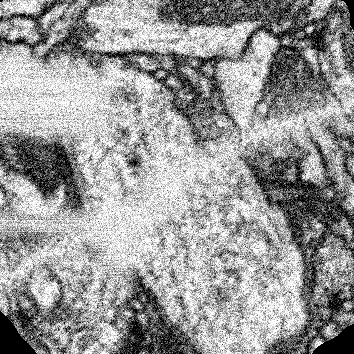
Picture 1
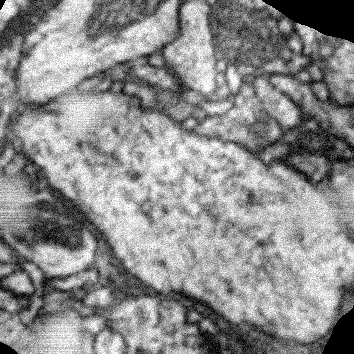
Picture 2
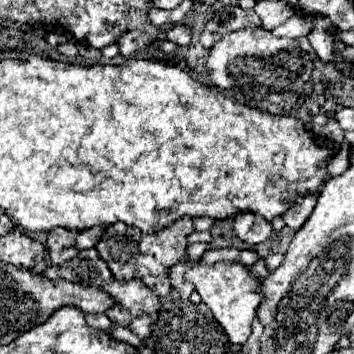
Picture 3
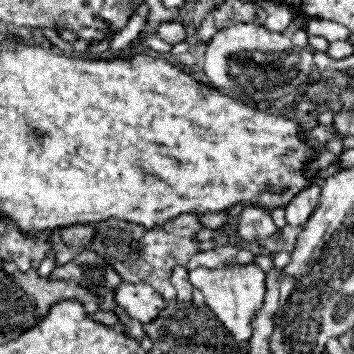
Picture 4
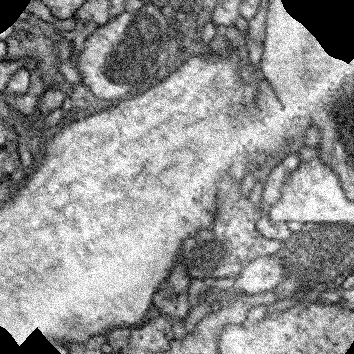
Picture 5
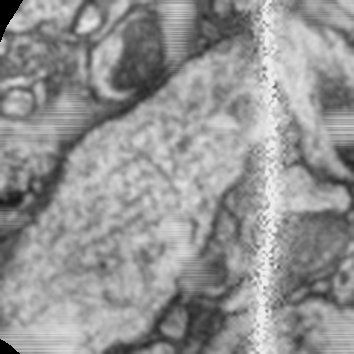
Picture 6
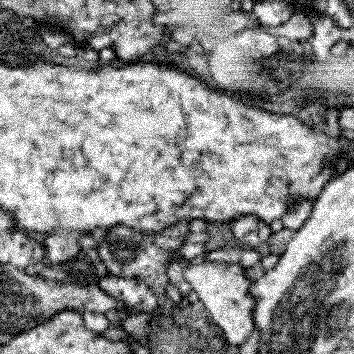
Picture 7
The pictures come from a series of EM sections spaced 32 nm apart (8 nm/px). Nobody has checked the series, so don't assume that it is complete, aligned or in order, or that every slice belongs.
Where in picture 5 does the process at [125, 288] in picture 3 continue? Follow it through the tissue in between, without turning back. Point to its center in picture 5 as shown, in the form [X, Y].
[258, 276]

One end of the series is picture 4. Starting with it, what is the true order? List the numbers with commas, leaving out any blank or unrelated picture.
4, 5, 3, 7, 6, 2, 1

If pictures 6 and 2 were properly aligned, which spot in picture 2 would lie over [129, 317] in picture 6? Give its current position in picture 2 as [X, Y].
[310, 212]

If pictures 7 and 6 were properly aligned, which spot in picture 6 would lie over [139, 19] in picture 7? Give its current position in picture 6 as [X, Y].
[23, 136]

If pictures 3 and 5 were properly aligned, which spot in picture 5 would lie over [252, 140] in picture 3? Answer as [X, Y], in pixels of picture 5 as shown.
[183, 103]

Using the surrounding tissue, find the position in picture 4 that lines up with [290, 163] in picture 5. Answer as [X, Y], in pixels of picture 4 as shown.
[244, 257]

